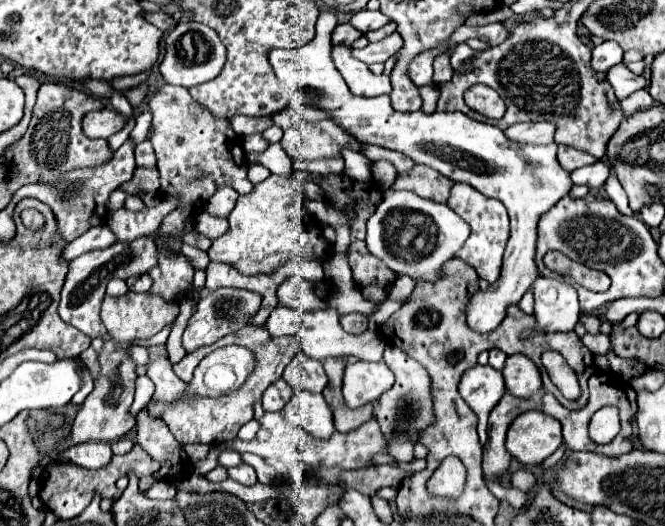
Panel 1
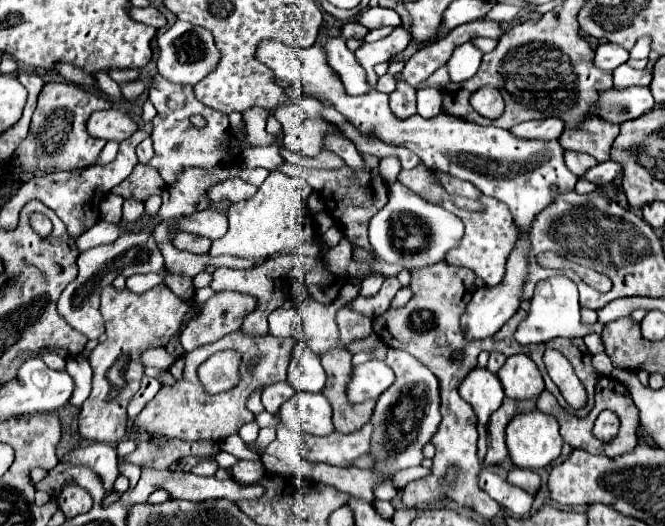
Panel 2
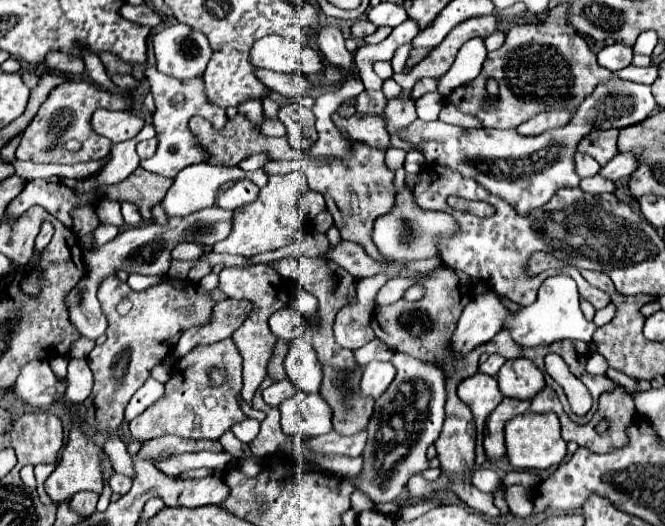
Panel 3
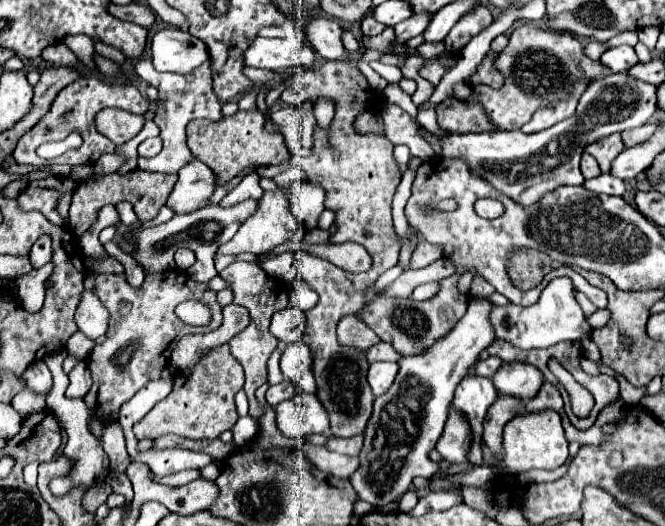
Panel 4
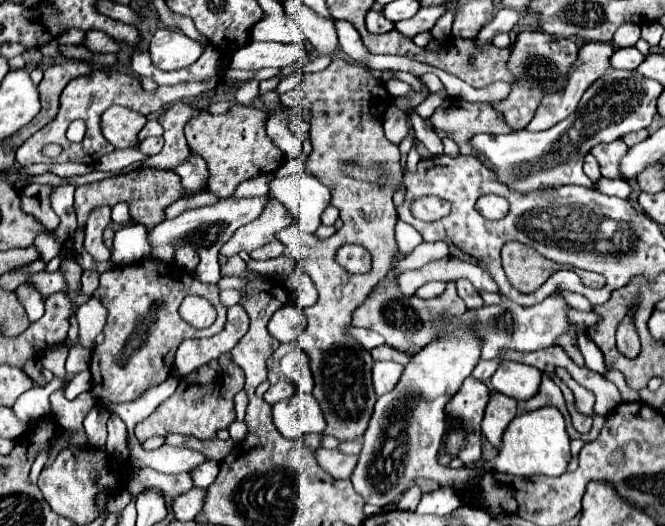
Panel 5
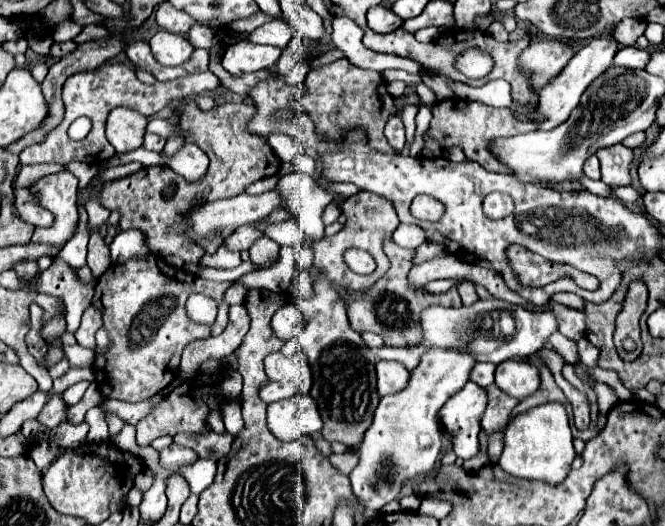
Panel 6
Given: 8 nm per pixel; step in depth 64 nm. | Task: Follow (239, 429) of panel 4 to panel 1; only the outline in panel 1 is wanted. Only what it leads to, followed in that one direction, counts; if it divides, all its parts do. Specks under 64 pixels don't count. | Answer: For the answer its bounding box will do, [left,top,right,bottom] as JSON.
[238,420,260,440]

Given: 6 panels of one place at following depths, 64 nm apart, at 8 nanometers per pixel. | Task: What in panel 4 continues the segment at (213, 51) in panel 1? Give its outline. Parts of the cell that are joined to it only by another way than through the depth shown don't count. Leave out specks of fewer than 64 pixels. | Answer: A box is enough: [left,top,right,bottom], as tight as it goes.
[152,26,208,74]

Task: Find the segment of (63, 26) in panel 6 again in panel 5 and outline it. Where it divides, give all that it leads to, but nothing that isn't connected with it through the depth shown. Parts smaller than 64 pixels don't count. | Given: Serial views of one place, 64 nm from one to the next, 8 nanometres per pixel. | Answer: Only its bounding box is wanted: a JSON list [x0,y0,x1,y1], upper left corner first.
[56,30,84,46]

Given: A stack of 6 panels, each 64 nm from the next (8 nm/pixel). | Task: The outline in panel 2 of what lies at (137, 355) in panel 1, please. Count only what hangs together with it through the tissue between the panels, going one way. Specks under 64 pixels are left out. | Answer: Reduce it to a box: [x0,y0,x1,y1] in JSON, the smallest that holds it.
[141,347,176,370]

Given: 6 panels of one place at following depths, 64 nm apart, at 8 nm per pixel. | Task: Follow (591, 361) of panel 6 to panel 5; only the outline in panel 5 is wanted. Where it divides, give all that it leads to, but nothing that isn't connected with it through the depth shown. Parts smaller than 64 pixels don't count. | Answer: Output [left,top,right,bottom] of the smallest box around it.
[578,336,606,374]

